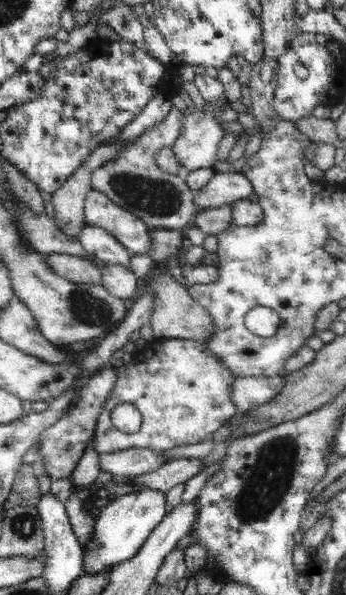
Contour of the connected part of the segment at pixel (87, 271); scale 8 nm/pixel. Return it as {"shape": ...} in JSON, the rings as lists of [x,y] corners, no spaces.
{"shape":[[[57,253],[47,255],[46,259],[55,273],[73,283],[94,283],[95,285],[102,283],[102,268],[91,260]]]}

